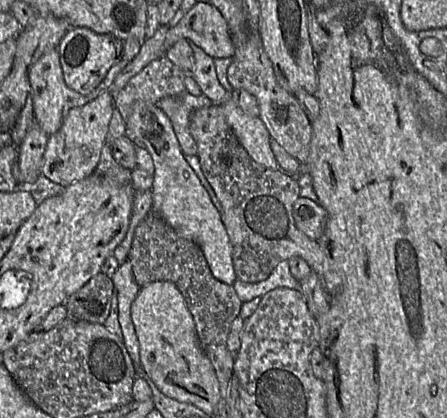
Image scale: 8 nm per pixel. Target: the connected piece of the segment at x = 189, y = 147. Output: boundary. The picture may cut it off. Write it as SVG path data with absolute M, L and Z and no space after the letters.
M205 95L165 97L156 104L171 120L175 135L184 155L197 156L198 148L190 132L190 115L193 111L212 105Z

